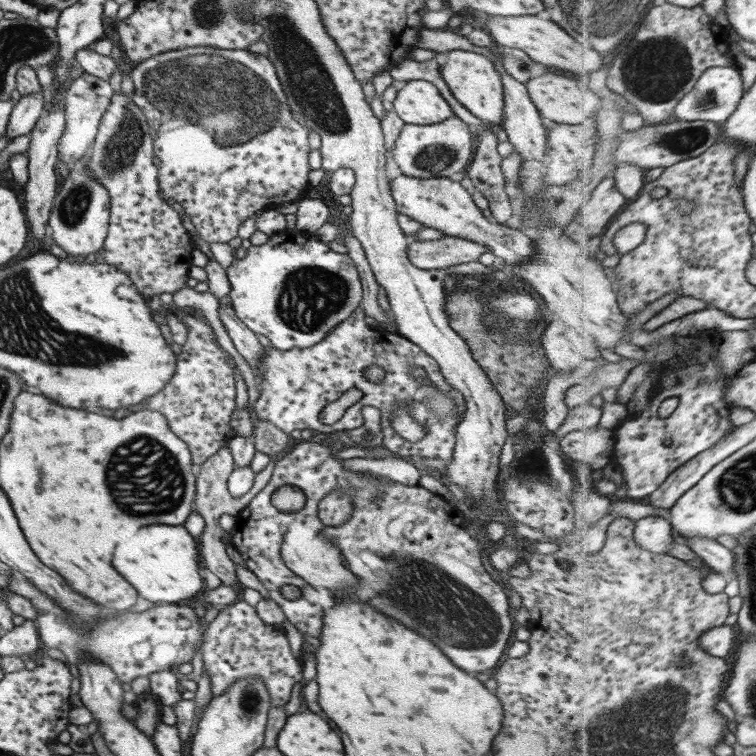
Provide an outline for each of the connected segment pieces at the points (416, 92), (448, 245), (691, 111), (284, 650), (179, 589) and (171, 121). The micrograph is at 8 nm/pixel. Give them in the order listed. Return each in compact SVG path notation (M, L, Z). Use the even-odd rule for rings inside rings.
M410 80L397 85L393 111L407 124L439 124L454 116L439 90L426 80Z
M447 235L436 240L411 240L407 246L409 262L427 272L475 262L485 252L487 247L477 242Z
M718 66L707 69L696 82L694 89L677 105L674 116L679 121L715 121L722 126L738 109L746 91L742 73L737 67Z
M241 598L220 608L205 628L201 640L202 670L209 678L212 696L221 696L235 680L257 676L269 692L269 706L284 706L291 696L293 684L302 680L300 659L291 655L281 627L261 621L255 608Z
M183 525L143 526L133 540L125 542L117 556L119 572L137 590L137 594L153 604L186 604L204 589L203 575L199 567L198 542Z
M208 46L187 47L181 50L157 53L143 59L131 70L130 77L133 82L131 100L146 118L152 138L153 154L159 160L159 164L157 164L159 197L165 202L167 198L172 198L181 205L201 240L207 243L227 242L237 236L237 226L245 222L257 210L275 209L283 204L284 200L294 198L299 200L300 196L305 194L307 186L310 185L307 180L307 173L310 170L309 165L307 165L307 154L310 151L307 142L307 129L291 117L281 84L279 84L279 78L275 74L275 68L265 55L253 53L247 49L225 50Z

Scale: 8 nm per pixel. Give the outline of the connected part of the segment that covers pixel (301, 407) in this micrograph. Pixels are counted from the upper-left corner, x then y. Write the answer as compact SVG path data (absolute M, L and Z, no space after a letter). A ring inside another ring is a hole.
M359 306L347 316L342 322L335 325L333 330L331 330L320 342L317 342L314 346L310 348L291 348L289 350L275 350L272 347L267 350L263 350L263 356L261 356L260 368L258 372L260 382L260 392L258 398L251 405L250 411L252 417L258 420L263 420L265 422L271 422L271 425L277 426L279 430L282 430L285 435L289 436L291 430L303 430L303 428L311 428L311 430L318 430L319 432L331 434L336 431L351 430L354 428L359 428L363 424L363 418L361 414L361 408L363 406L371 406L379 410L379 425L381 425L382 432L382 445L383 451L386 454L392 456L399 456L411 461L418 463L421 459L427 458L427 460L449 460L453 451L453 428L455 424L449 424L445 417L443 418L445 422L439 422L439 430L437 430L437 444L419 444L419 442L405 442L405 440L398 436L395 430L391 429L391 414L397 406L397 402L412 402L412 404L417 404L419 398L417 394L423 394L425 390L421 390L421 381L416 382L405 382L405 368L393 368L393 346L389 344L387 350L385 350L385 334L390 334L390 332L381 329L379 332L378 328L370 328L365 324L365 314L362 312L362 307ZM370 367L378 367L383 370L383 375L380 381L369 381L364 378L364 369ZM349 388L357 388L359 392L362 392L362 397L357 400L354 404L347 407L339 420L331 425L322 424L318 419L318 414L321 412L322 408L337 400L345 390Z

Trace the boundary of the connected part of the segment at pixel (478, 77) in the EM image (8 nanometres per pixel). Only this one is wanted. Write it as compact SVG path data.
M451 50L441 59L440 75L454 100L478 119L499 127L503 118L501 78L493 68L493 62L485 55L465 50Z

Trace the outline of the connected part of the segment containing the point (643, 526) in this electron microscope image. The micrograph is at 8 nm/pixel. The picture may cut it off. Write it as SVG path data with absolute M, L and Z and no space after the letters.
M647 516L636 521L635 540L645 550L669 554L673 544L672 522L659 516Z

